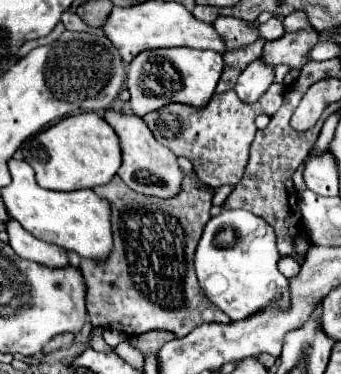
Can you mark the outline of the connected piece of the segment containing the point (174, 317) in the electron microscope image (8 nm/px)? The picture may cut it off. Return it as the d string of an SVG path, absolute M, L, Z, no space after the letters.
M113 177L107 185L93 189L99 197L107 199L113 207L113 237L115 245L105 263L91 263L89 259L81 259L81 273L85 283L89 285L87 293L87 313L91 317L91 325L103 329L123 331L125 335L141 335L147 331L171 331L175 337L185 337L199 325L199 321L191 321L195 307L203 301L203 291L197 283L193 257L199 243L199 235L203 233L205 223L211 219L211 197L213 191L201 185L201 181L193 181L185 177L181 185L181 193L175 199L151 199L133 193L119 177Z

